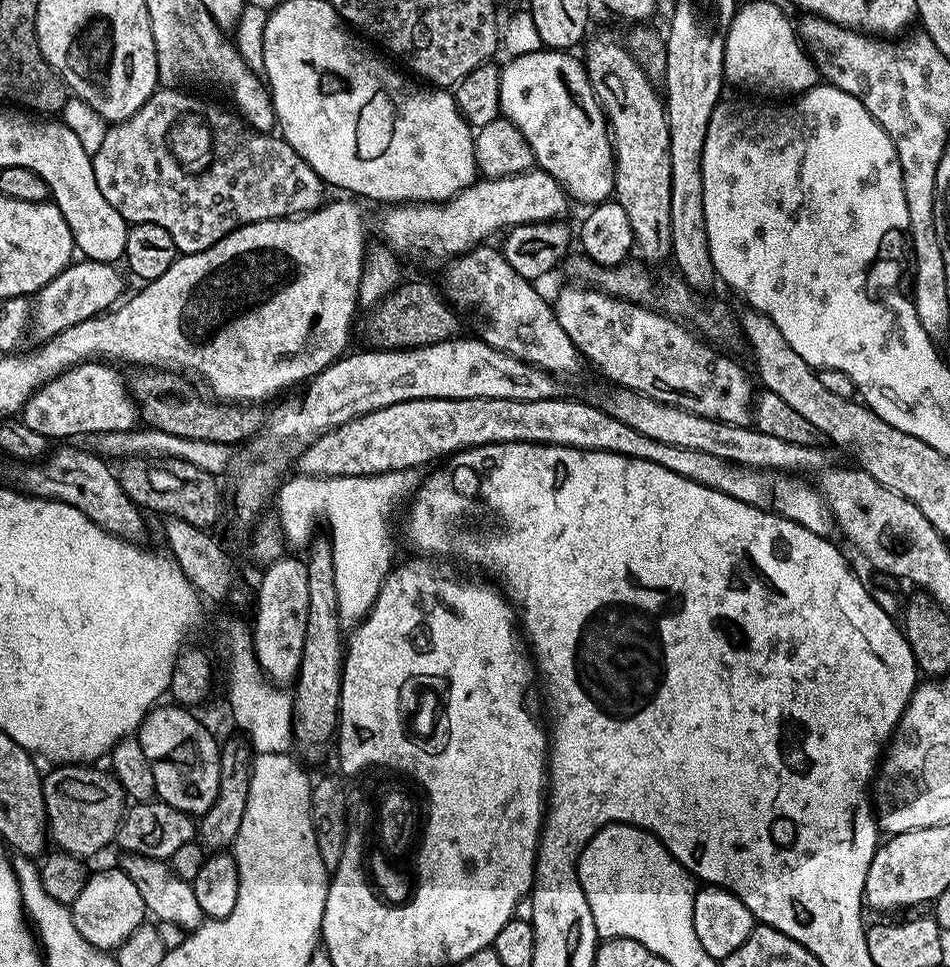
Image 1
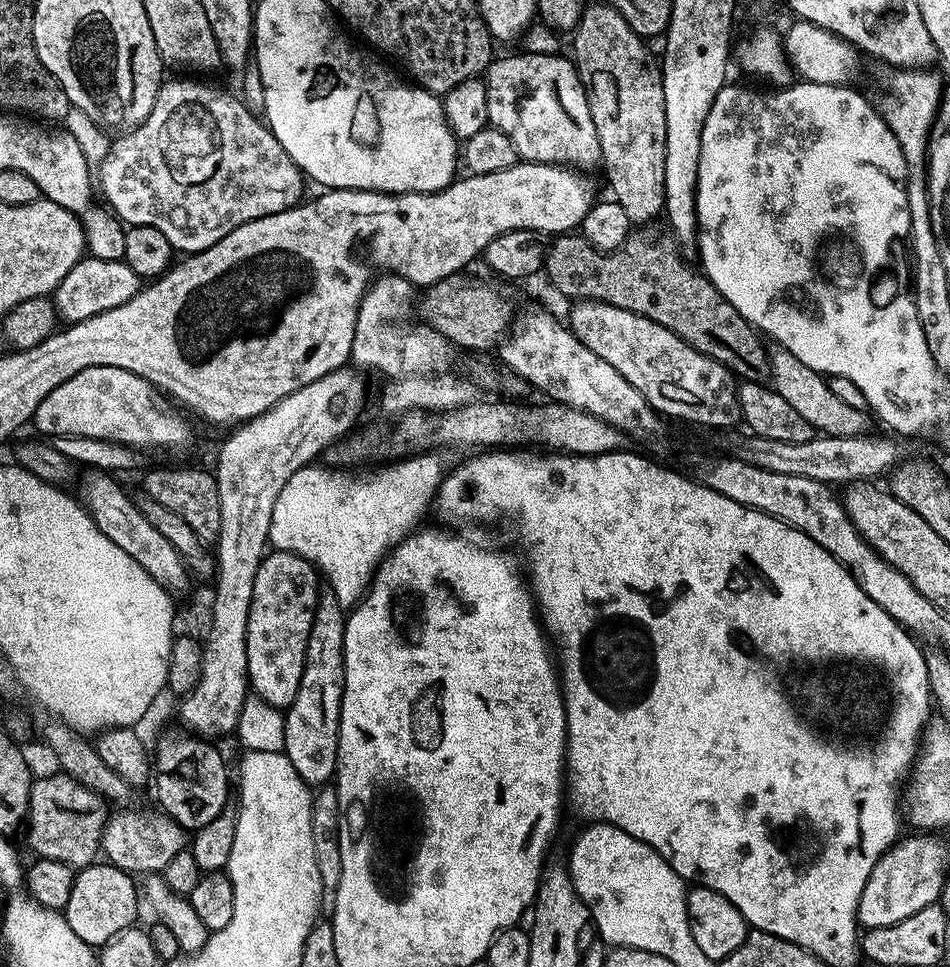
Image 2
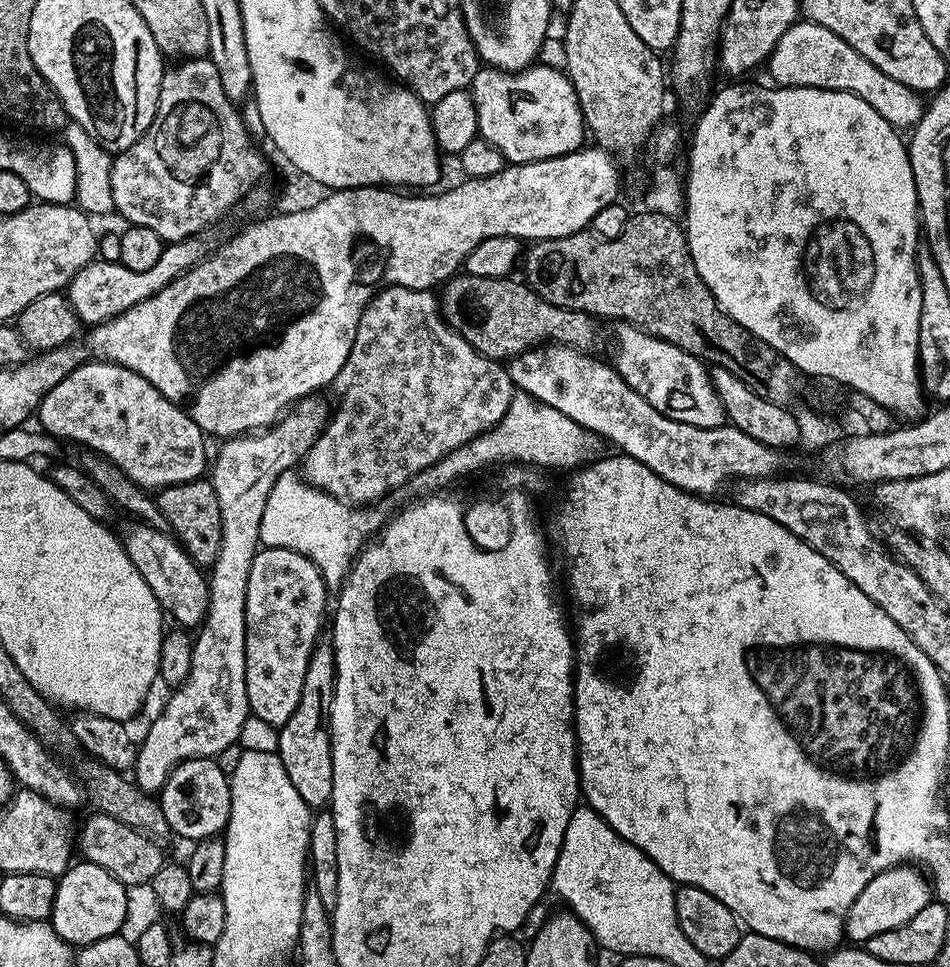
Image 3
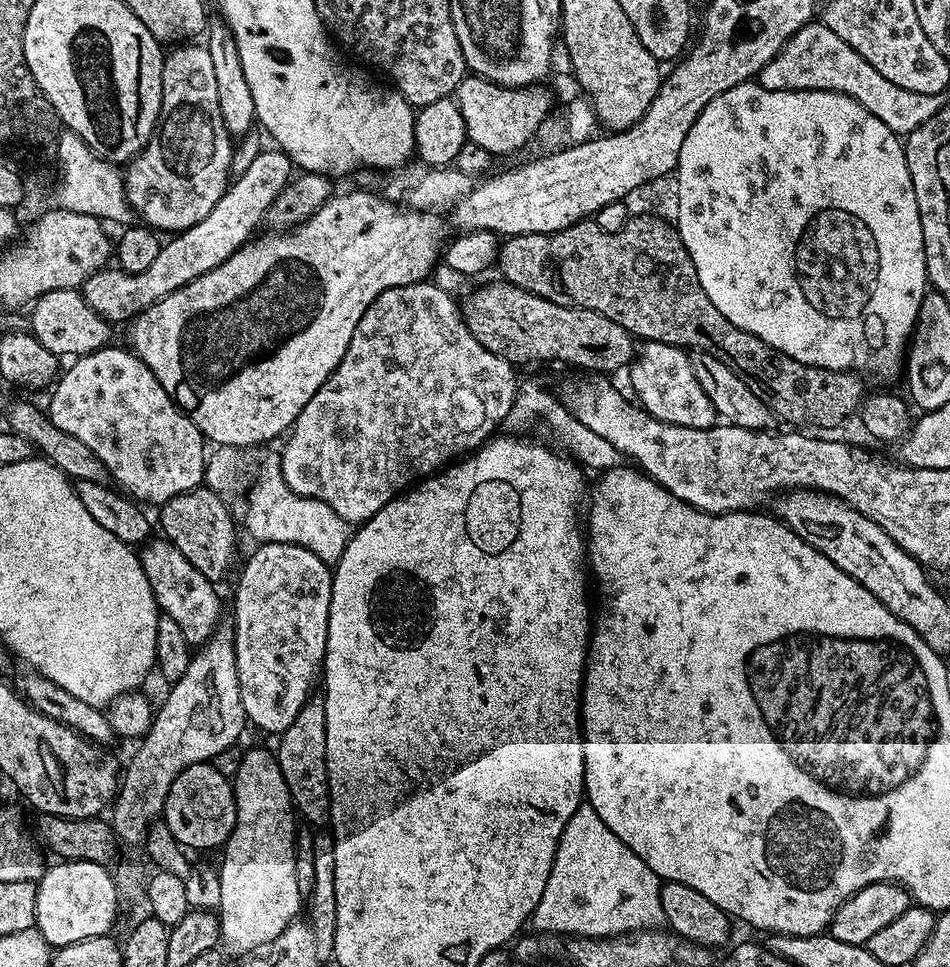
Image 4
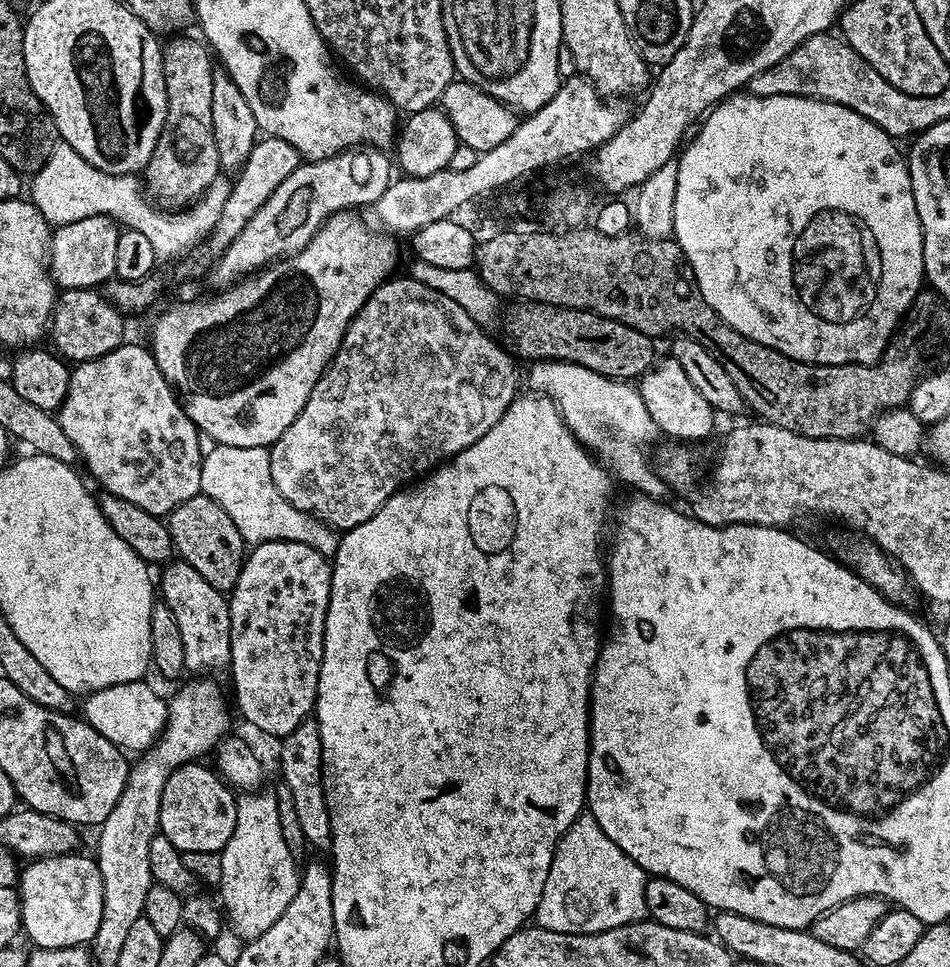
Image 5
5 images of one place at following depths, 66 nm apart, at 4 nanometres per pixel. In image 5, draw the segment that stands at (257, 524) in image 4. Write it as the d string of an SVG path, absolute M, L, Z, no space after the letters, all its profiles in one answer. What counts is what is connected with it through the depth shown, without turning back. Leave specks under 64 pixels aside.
M225 444L212 446L212 449L204 452L201 493L214 498L214 502L218 502L218 506L230 514L245 545L255 546L271 540L302 542L323 556L335 557L337 533L317 516L298 510L298 506L290 506L290 502L278 494L278 486L274 486L274 478L270 478L268 454L268 448L243 448Z

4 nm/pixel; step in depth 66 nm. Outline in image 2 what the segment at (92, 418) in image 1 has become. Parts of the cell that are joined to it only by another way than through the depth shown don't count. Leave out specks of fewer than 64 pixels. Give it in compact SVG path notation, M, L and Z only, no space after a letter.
M94 366L74 374L74 378L66 378L62 386L54 386L42 398L34 425L40 431L37 433L48 438L81 436L113 440L133 450L184 448L192 440L192 428L171 406L146 378L114 366Z

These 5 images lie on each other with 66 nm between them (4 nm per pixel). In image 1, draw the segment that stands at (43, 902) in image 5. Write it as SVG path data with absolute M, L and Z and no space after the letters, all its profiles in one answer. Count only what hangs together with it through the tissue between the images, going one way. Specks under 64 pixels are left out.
M119 867L108 868L105 872L93 871L86 886L82 886L82 894L78 894L70 907L78 934L82 934L82 938L86 938L86 942L90 942L95 948L105 950L119 948L146 920L146 909L142 894L138 894L138 886L134 886L134 882L130 882L128 875Z

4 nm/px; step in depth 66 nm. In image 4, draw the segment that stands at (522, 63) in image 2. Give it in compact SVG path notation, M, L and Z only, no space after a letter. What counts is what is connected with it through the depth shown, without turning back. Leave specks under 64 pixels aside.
M465 75L454 93L458 110L462 110L462 122L466 122L466 134L471 143L482 146L482 150L491 152L500 158L507 152L516 152L528 144L528 139L539 133L540 125L549 119L548 107L552 96L544 86L526 88L504 88L478 75Z

